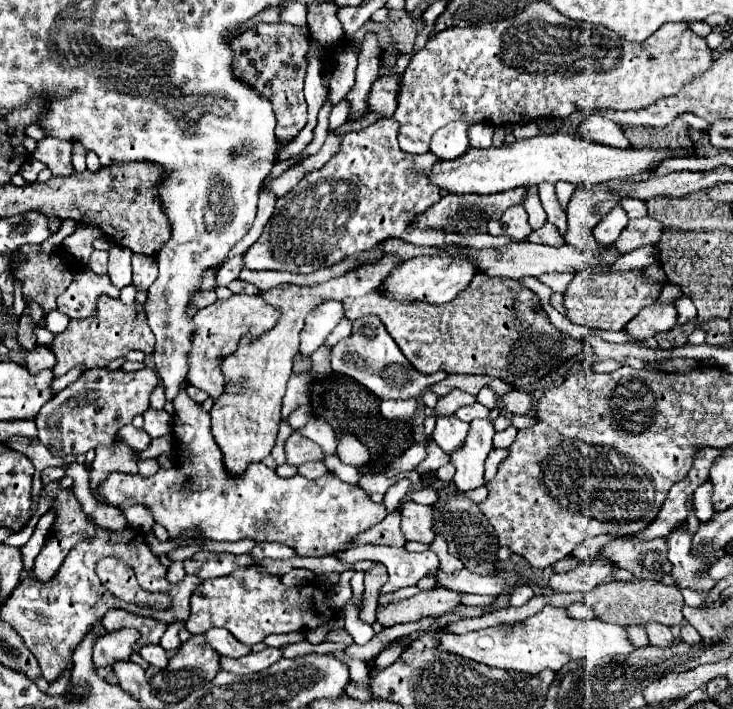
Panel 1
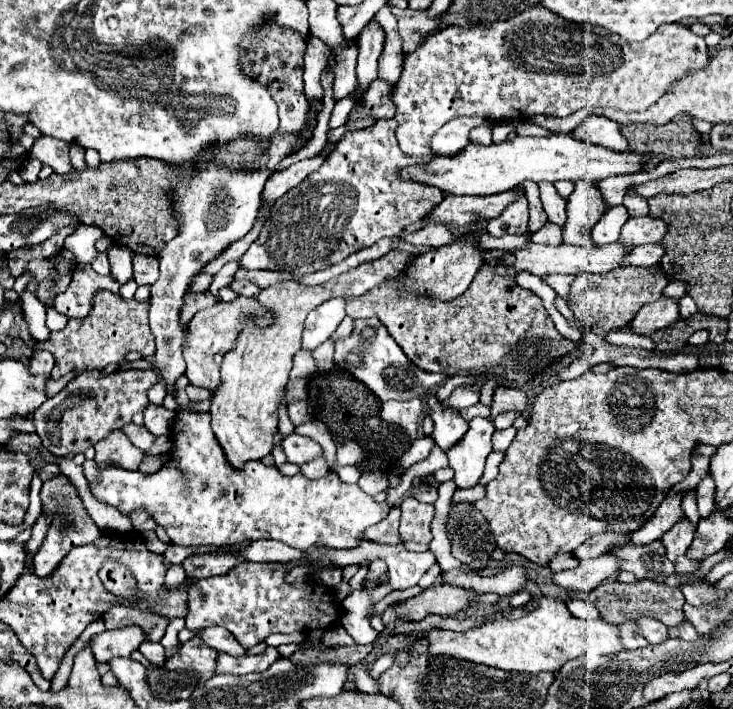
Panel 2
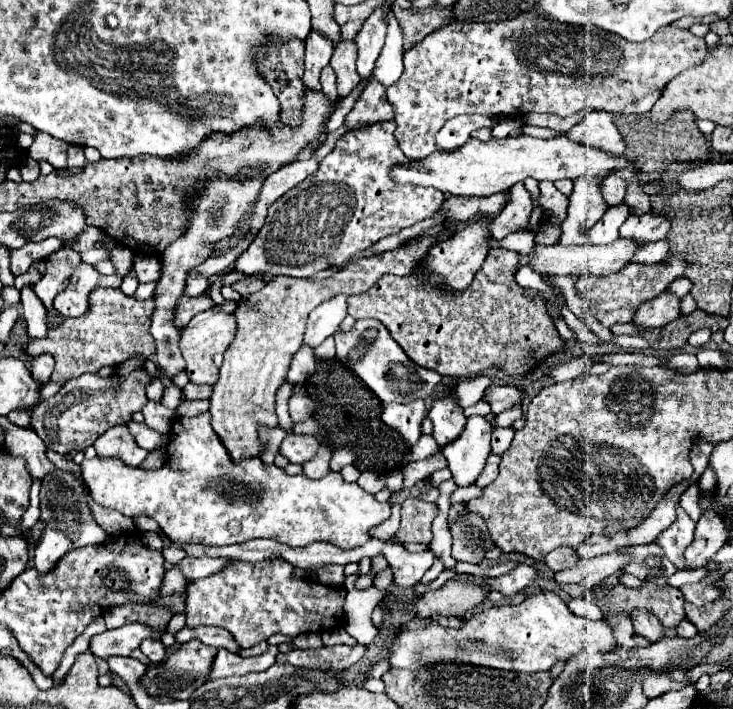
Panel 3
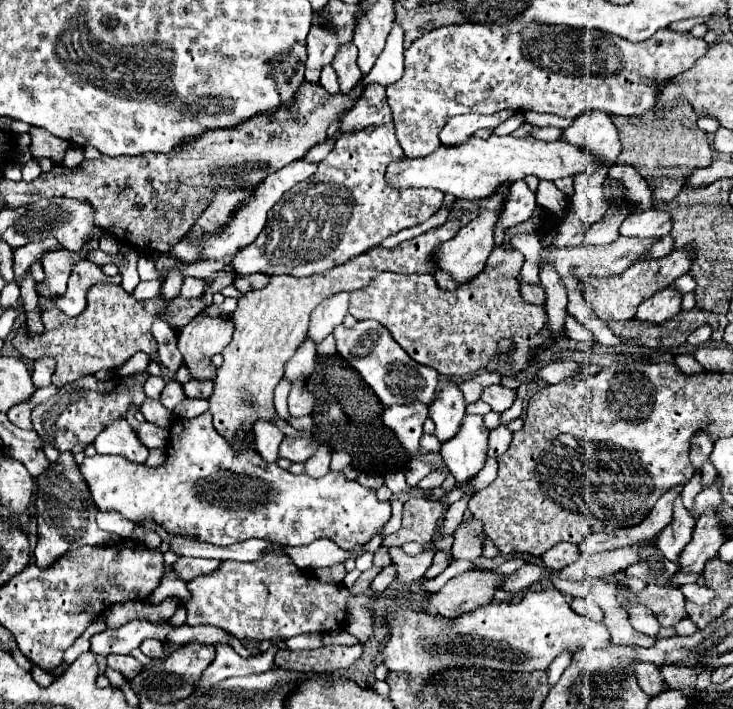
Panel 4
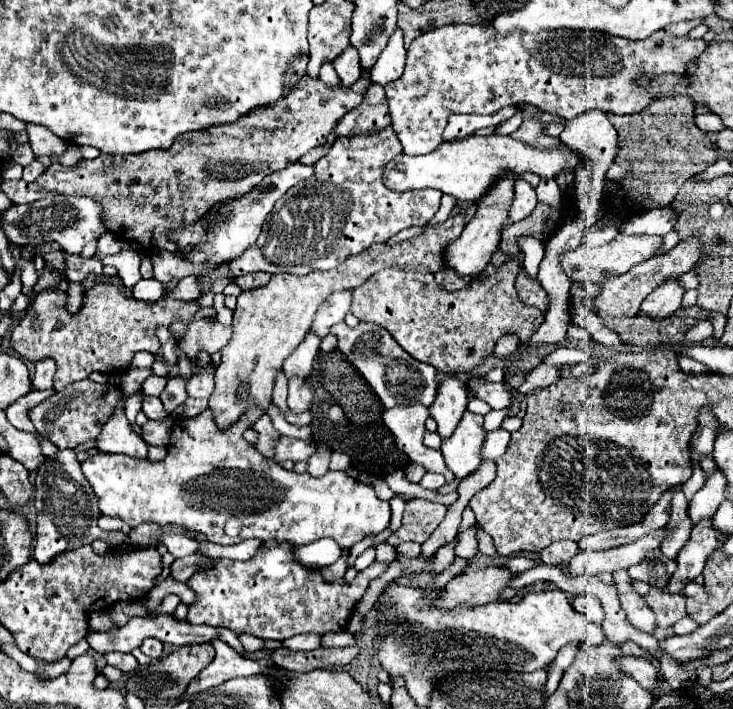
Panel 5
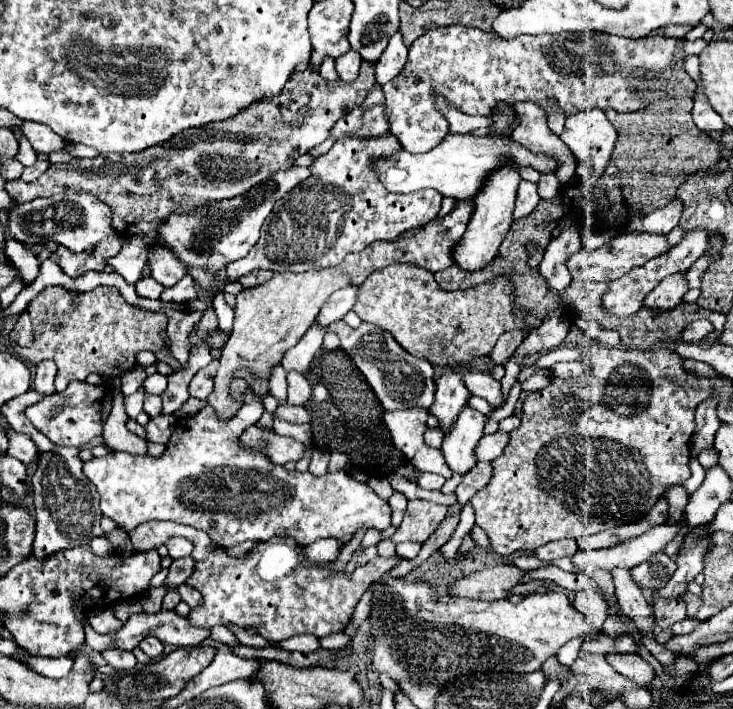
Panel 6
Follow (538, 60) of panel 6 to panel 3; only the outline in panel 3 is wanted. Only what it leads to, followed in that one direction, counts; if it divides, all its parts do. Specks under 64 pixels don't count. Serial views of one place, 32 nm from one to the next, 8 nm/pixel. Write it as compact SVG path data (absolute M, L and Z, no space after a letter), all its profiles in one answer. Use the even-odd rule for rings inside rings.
M534 10L492 24L448 24L428 34L404 54L404 72L400 80L388 88L388 100L396 110L396 140L408 158L422 160L436 150L434 136L442 124L458 114L504 114L506 118L522 118L528 112L548 112L556 116L572 116L584 108L644 114L656 104L672 78L702 64L706 56L708 46L704 38L672 24L660 28L652 38L638 44L596 26L572 26L548 20ZM502 26L520 28L502 40Z

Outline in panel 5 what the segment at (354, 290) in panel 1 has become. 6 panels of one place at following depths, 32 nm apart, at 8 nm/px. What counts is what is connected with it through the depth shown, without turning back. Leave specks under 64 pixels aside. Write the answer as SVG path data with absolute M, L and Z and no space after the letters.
M458 212L448 218L444 224L426 228L420 236L412 240L404 240L394 246L374 244L364 252L350 256L344 264L326 270L312 272L308 276L292 276L292 274L274 274L270 282L262 288L242 292L238 296L238 306L234 310L234 334L232 340L222 350L222 364L216 368L218 382L210 396L210 405L214 412L214 420L219 428L234 426L240 416L256 404L262 414L268 414L268 406L272 402L272 388L278 372L282 370L284 360L292 354L292 350L304 340L310 330L312 316L316 308L338 290L354 290L360 288L370 276L384 268L400 268L400 270L416 270L436 274L444 268L442 250L444 244L456 240L466 226L466 214Z

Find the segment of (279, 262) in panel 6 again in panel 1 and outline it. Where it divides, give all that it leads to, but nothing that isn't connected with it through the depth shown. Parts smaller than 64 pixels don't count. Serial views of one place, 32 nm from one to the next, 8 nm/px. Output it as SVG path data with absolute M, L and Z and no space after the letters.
M380 118L372 126L344 134L340 152L320 170L304 176L290 192L280 196L274 206L274 214L264 226L262 236L244 254L244 266L248 270L288 270L296 274L310 274L320 268L334 266L348 256L374 248L380 240L402 238L402 232L414 216L424 212L428 204L440 200L438 186L428 180L432 166L438 158L428 154L406 154L398 146L396 120Z

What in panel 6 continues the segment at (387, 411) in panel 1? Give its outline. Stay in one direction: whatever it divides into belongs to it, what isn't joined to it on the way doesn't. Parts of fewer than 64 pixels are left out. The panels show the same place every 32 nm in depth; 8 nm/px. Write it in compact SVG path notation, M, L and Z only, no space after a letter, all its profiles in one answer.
M420 406L384 414L384 422L394 438L396 448L402 450L416 468L442 474L446 480L450 480L452 470L448 468L442 452L424 444L422 434L426 430L426 418L428 410Z

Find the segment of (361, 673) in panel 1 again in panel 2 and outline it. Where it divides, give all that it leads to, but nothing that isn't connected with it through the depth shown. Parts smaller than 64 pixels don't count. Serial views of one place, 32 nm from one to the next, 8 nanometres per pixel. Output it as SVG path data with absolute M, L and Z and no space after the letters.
M356 662L351 666L351 671L355 677L355 683L357 689L368 693L368 690L376 690L378 687L378 682L373 679L370 675L368 675L368 669L366 669L367 664Z

